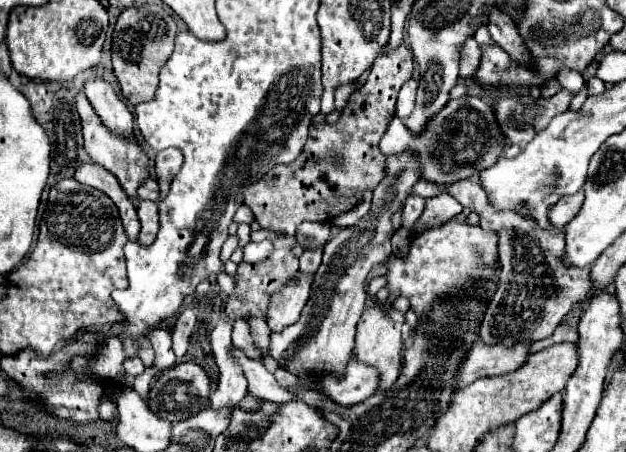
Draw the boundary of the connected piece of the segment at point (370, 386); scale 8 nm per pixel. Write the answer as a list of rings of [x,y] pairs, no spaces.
[[[350,361],[342,379],[326,377],[322,383],[324,393],[338,405],[356,405],[368,399],[378,387],[378,373],[358,361]]]

